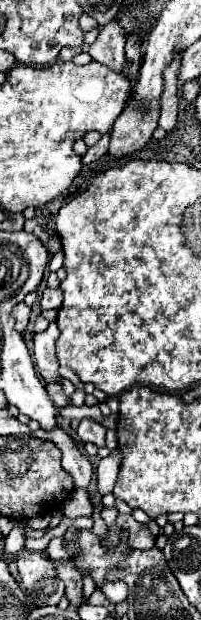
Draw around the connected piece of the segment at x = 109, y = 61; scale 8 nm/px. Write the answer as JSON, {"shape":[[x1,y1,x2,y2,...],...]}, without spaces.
{"shape":[[107,23,99,33,93,45,81,45,85,53,89,53,95,61,107,65,109,69,121,73,129,79,129,61,125,57,125,33,119,23]]}

